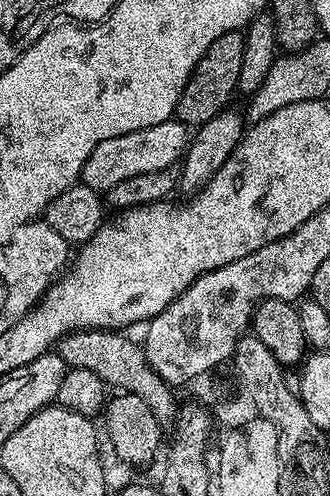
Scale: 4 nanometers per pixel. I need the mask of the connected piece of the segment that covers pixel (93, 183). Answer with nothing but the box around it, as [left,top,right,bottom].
[81,119,187,191]

